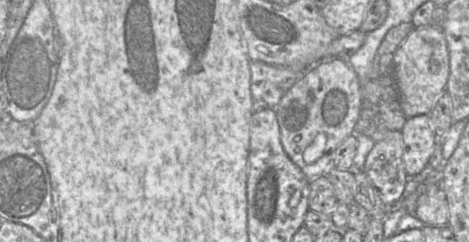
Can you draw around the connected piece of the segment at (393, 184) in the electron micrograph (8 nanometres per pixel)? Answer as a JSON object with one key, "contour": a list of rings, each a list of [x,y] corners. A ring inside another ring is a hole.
{"contour":[[[392,131],[374,144],[363,171],[378,189],[387,213],[400,204],[408,175],[403,163],[401,131]]]}

